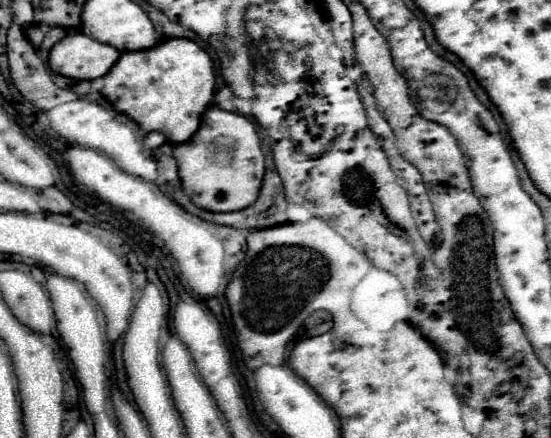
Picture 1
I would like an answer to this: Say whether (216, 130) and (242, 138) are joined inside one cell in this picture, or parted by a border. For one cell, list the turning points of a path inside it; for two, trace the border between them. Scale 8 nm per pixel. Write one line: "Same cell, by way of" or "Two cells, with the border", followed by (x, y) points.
Same cell, by way of (242, 137)

